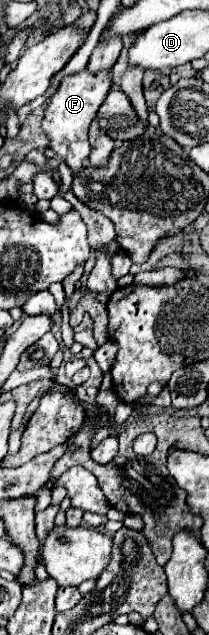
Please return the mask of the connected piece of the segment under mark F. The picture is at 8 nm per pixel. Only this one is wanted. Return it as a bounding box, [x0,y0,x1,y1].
[42,70,112,172]

